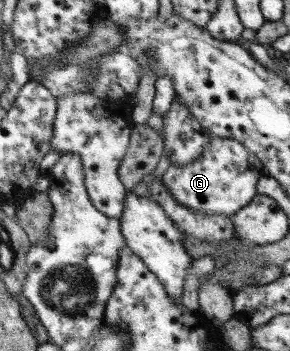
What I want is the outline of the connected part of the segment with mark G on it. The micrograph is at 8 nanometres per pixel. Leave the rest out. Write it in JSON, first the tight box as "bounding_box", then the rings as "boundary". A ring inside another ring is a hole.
{"bounding_box":[161,135,267,218],"boundary":[[[209,135],[209,141],[203,146],[201,156],[185,166],[169,165],[161,180],[175,202],[197,214],[211,214],[230,218],[241,207],[255,197],[255,187],[259,177],[267,176],[267,171],[259,159],[247,154],[239,141],[217,138]]]}

